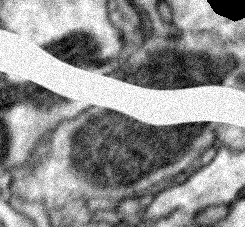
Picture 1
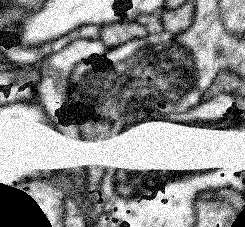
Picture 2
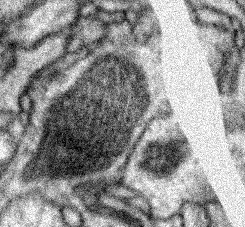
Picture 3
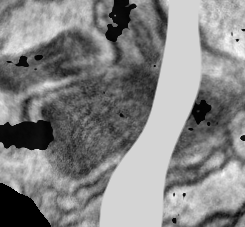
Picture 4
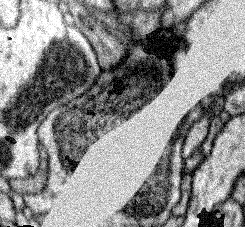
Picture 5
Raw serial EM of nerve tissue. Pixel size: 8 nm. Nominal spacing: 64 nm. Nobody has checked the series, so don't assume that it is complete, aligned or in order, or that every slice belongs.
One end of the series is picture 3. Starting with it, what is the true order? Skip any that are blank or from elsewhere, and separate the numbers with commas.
3, 1, 4, 5, 2

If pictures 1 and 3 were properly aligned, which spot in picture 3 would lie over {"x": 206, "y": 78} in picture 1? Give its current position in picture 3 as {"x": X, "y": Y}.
{"x": 53, "y": 147}

